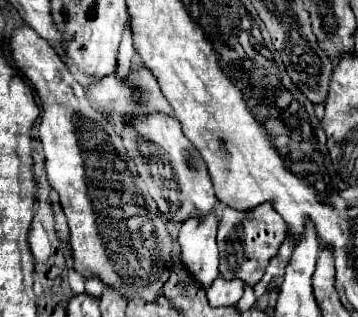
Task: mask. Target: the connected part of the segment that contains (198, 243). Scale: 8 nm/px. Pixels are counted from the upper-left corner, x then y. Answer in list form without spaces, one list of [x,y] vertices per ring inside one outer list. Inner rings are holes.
[[[214,211],[210,217],[192,217],[184,221],[178,231],[182,261],[202,287],[210,287],[218,277],[218,221],[220,213]]]

